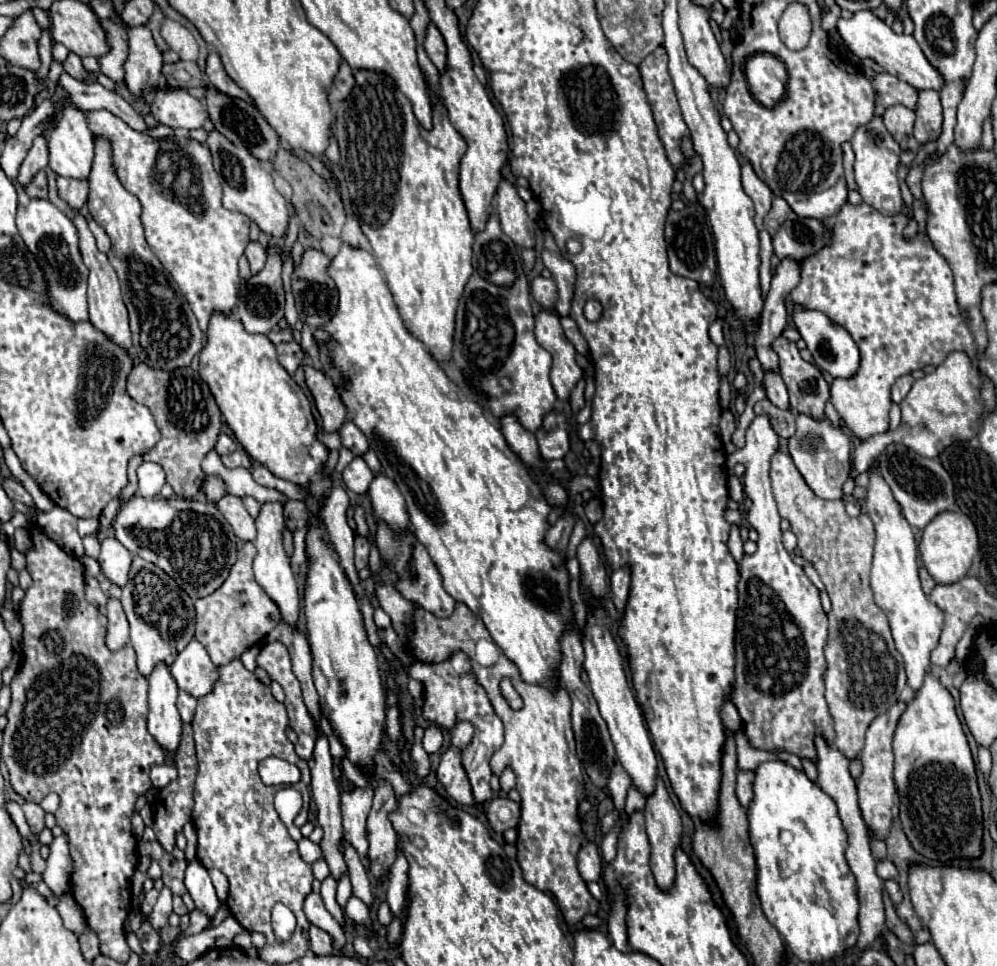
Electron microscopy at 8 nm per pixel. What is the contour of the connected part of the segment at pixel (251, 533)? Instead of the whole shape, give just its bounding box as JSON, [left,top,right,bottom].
[216,494,256,542]

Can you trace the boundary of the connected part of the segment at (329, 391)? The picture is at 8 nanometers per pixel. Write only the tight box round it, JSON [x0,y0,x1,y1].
[306,366,346,432]

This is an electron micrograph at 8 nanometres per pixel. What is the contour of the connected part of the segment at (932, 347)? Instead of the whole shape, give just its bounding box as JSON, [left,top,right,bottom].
[790,202,978,440]

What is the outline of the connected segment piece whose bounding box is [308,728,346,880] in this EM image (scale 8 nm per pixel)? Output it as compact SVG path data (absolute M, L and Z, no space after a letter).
M318 728L318 738L316 738L316 746L314 746L314 758L310 758L308 762L310 770L312 770L312 796L314 796L314 802L318 806L318 824L320 828L324 830L324 838L322 838L322 852L326 856L326 864L330 866L330 874L338 880L344 872L346 872L346 862L338 850L338 842L342 840L342 818L340 818L340 786L336 784L336 778L334 778L334 772L332 772L332 766L334 766L334 760L330 756L330 750L328 750L328 738L326 734Z

